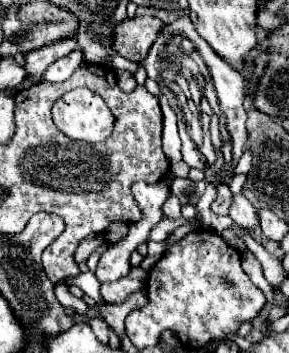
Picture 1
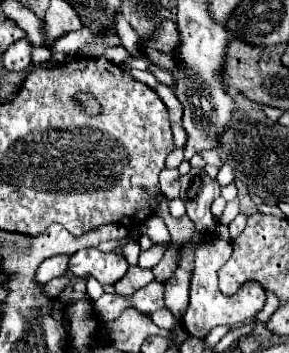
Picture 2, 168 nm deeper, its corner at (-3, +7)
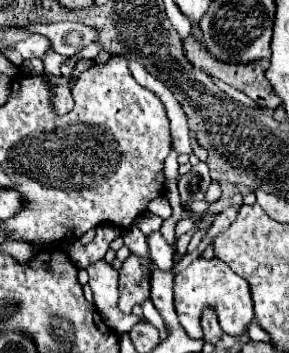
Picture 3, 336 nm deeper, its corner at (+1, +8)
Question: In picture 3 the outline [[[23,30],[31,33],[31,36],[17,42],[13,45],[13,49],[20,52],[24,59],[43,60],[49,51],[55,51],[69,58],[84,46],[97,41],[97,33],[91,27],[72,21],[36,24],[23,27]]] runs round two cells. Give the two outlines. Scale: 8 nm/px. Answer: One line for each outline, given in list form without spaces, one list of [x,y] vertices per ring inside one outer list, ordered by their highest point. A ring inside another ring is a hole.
[[[72,21],[36,24],[23,27],[23,30],[47,36],[51,40],[53,51],[67,58],[75,55],[84,46],[97,41],[97,33],[91,27]]]
[[[31,33],[26,40],[17,42],[13,45],[13,49],[20,52],[22,58],[39,58],[44,59],[44,55],[49,51],[53,51],[51,40],[43,34]]]

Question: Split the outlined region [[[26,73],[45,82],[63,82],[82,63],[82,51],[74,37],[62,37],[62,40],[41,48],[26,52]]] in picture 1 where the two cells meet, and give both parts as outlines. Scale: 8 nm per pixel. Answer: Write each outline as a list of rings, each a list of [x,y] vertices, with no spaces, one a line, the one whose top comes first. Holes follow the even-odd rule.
[[[62,37],[62,40],[26,52],[24,64],[26,73],[39,80],[50,64],[59,60],[59,58],[64,58],[78,48],[77,40],[74,37]]]
[[[79,48],[75,49],[64,58],[59,58],[50,64],[39,80],[52,83],[63,82],[73,74],[73,71],[80,66],[82,61],[82,51]]]

